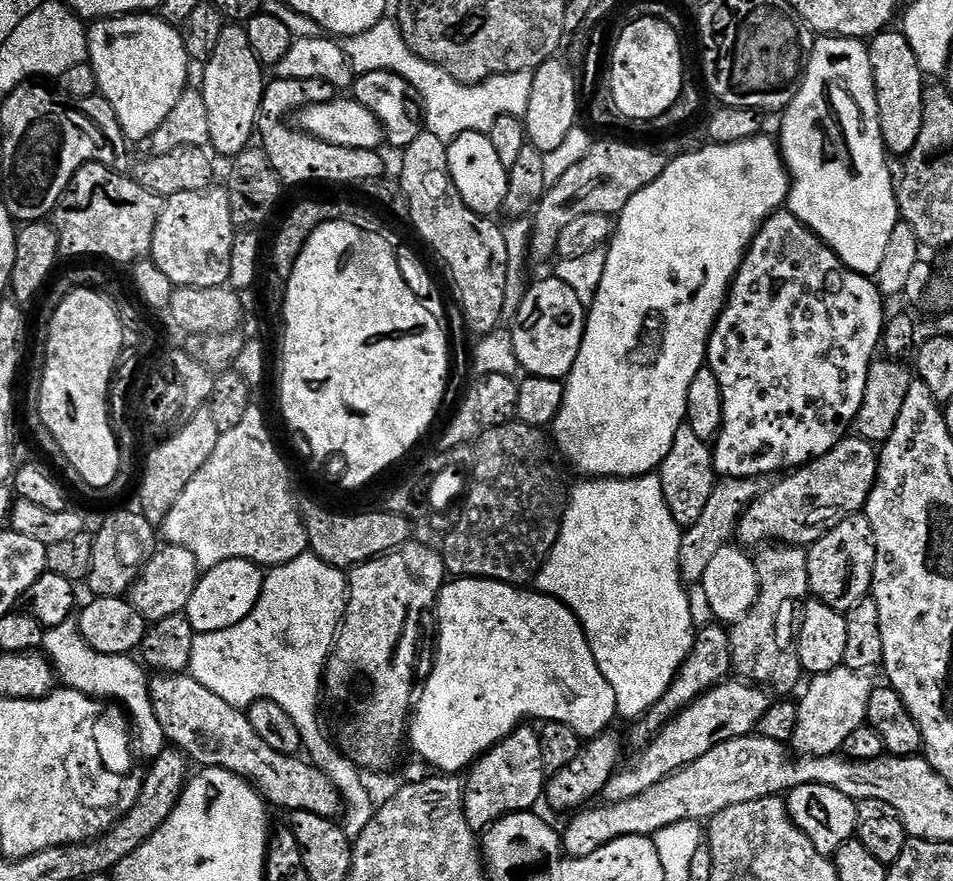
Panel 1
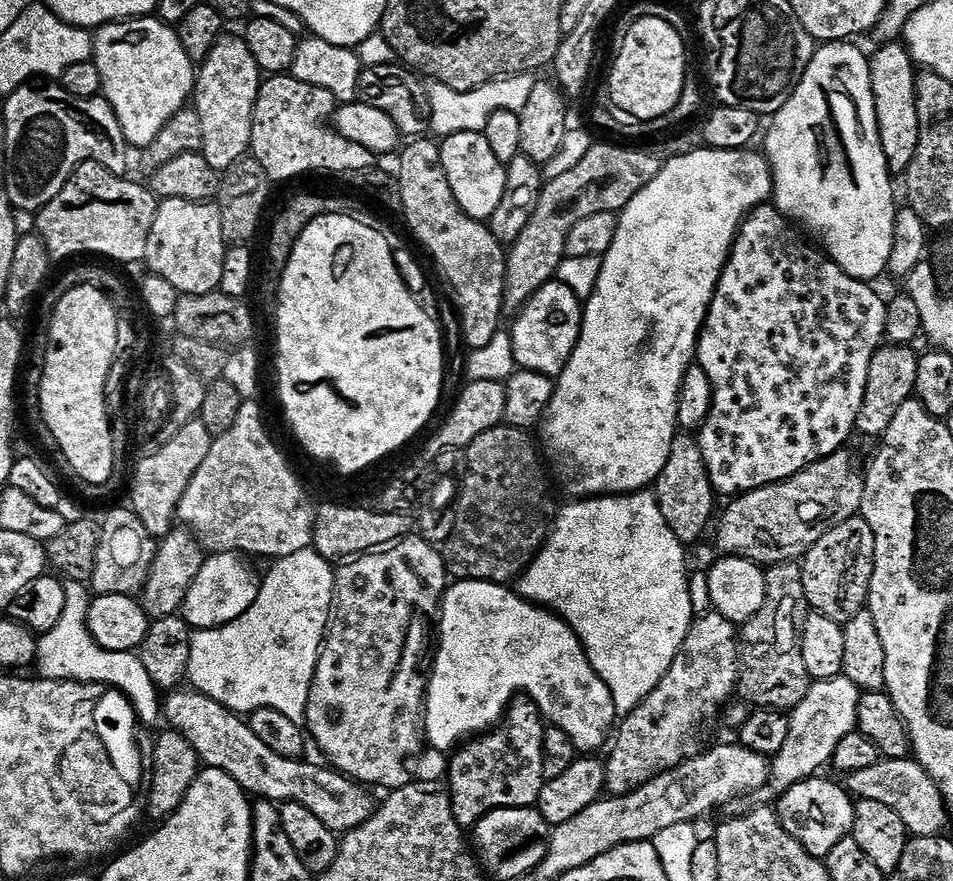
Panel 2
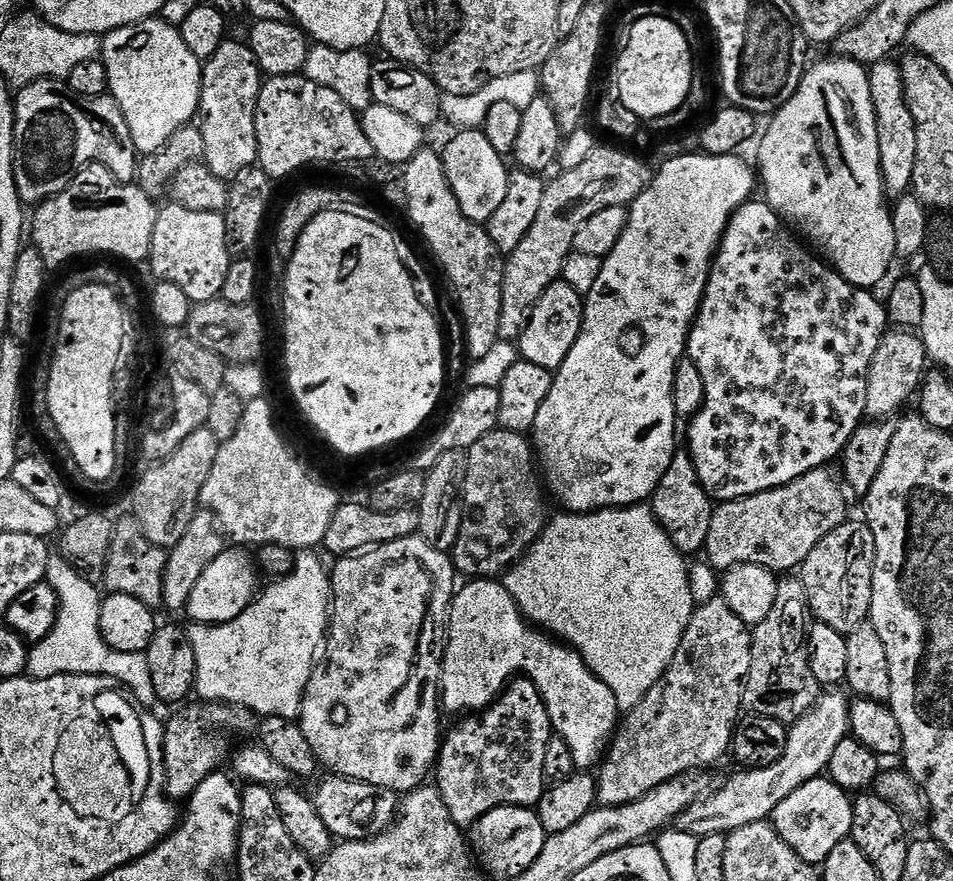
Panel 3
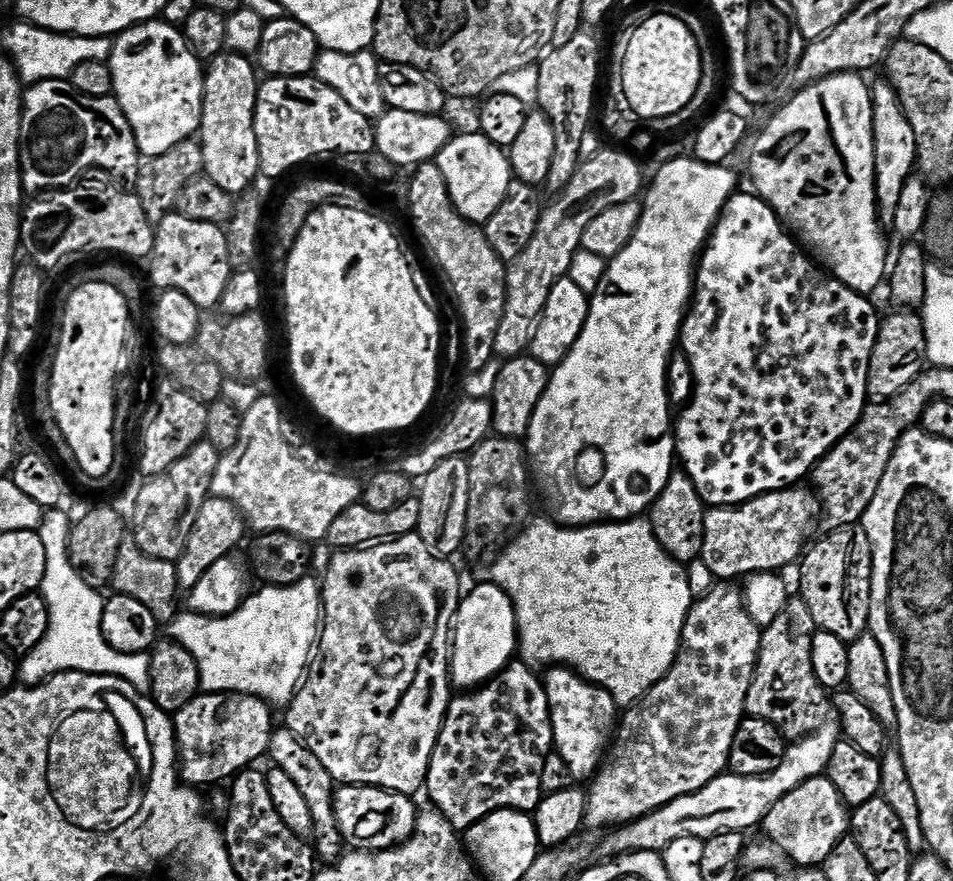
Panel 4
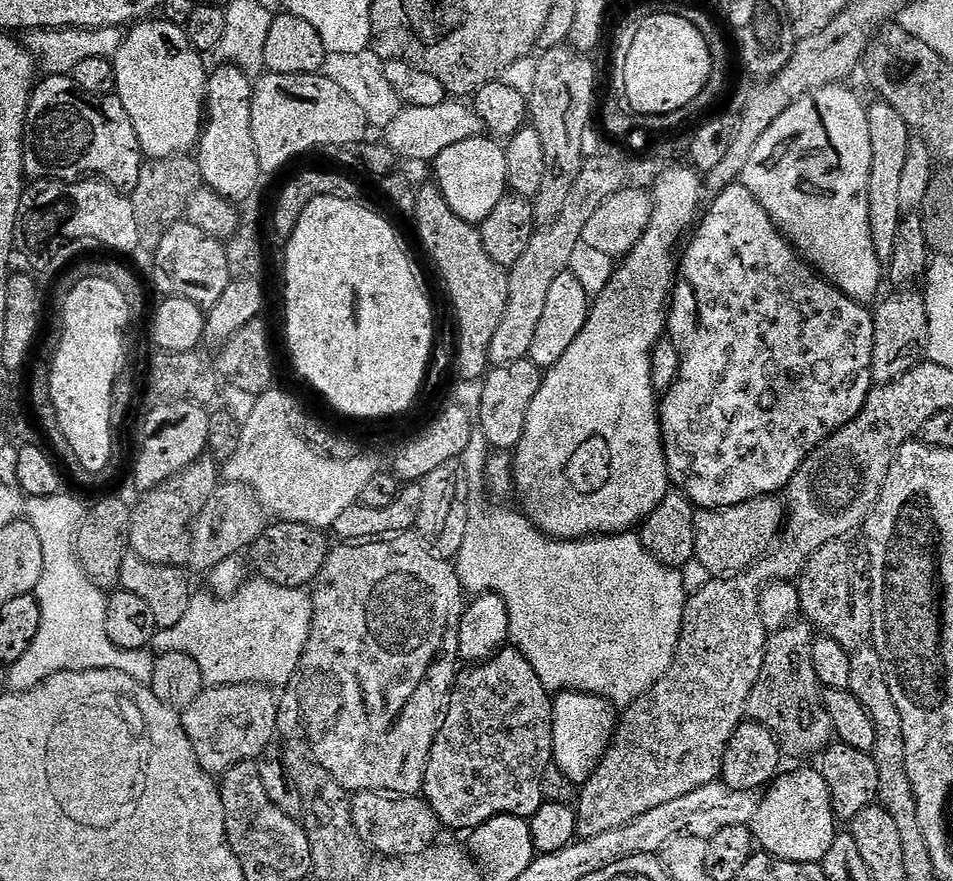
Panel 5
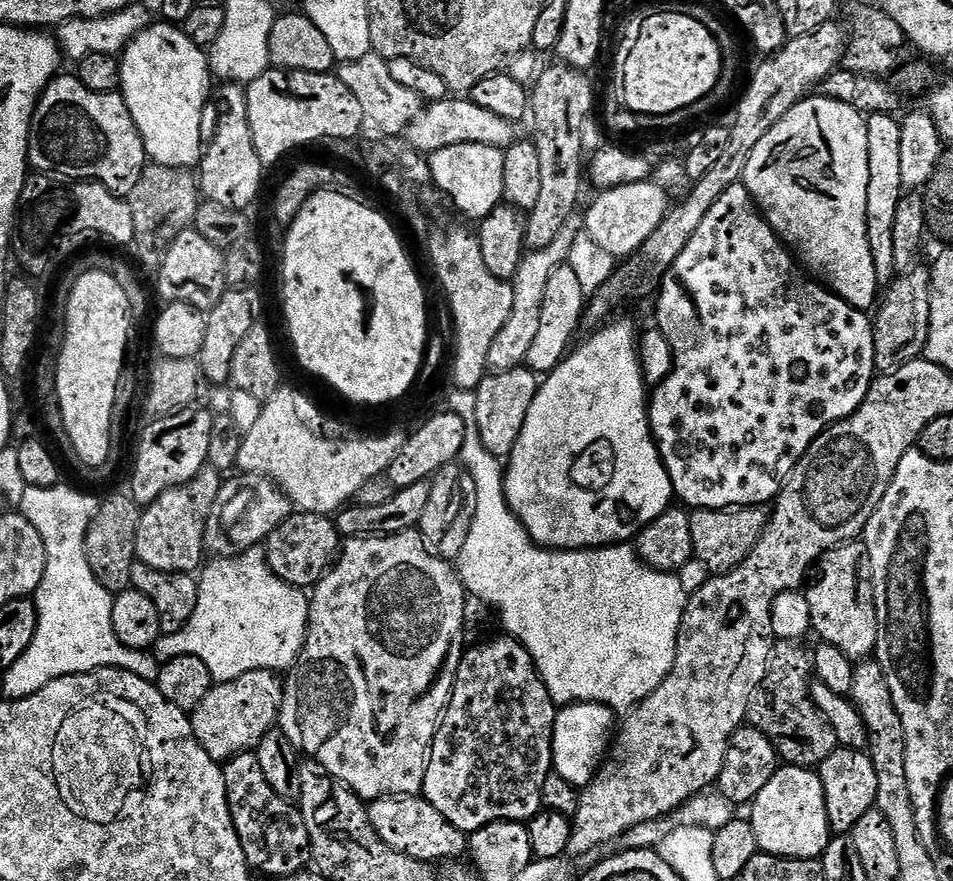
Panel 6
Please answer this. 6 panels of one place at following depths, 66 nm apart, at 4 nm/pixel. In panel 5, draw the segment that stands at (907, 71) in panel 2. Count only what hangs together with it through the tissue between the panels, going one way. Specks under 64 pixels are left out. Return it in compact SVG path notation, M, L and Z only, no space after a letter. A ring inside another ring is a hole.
M885 100L869 103L868 125L870 126L870 182L868 183L868 217L870 238L881 262L894 258L894 238L898 238L898 226L905 213L900 204L900 182L906 163L906 150L910 139L907 122Z

